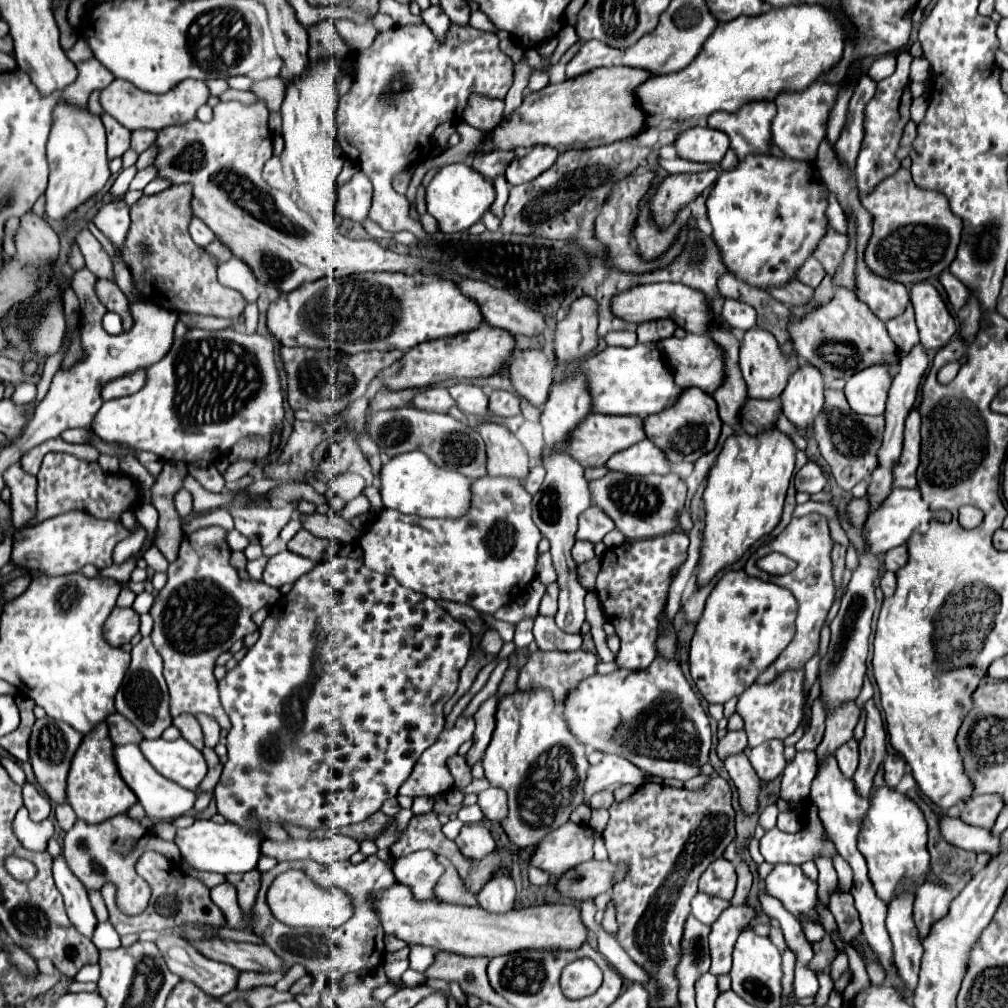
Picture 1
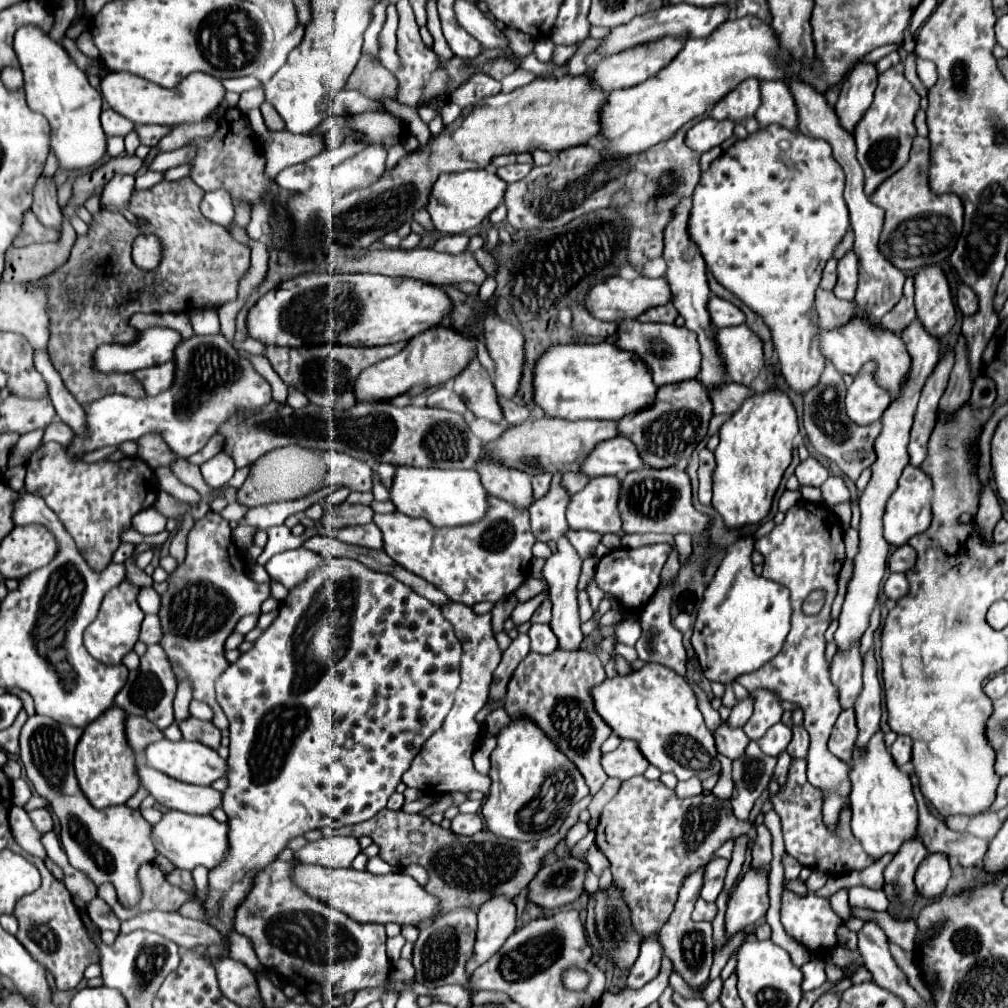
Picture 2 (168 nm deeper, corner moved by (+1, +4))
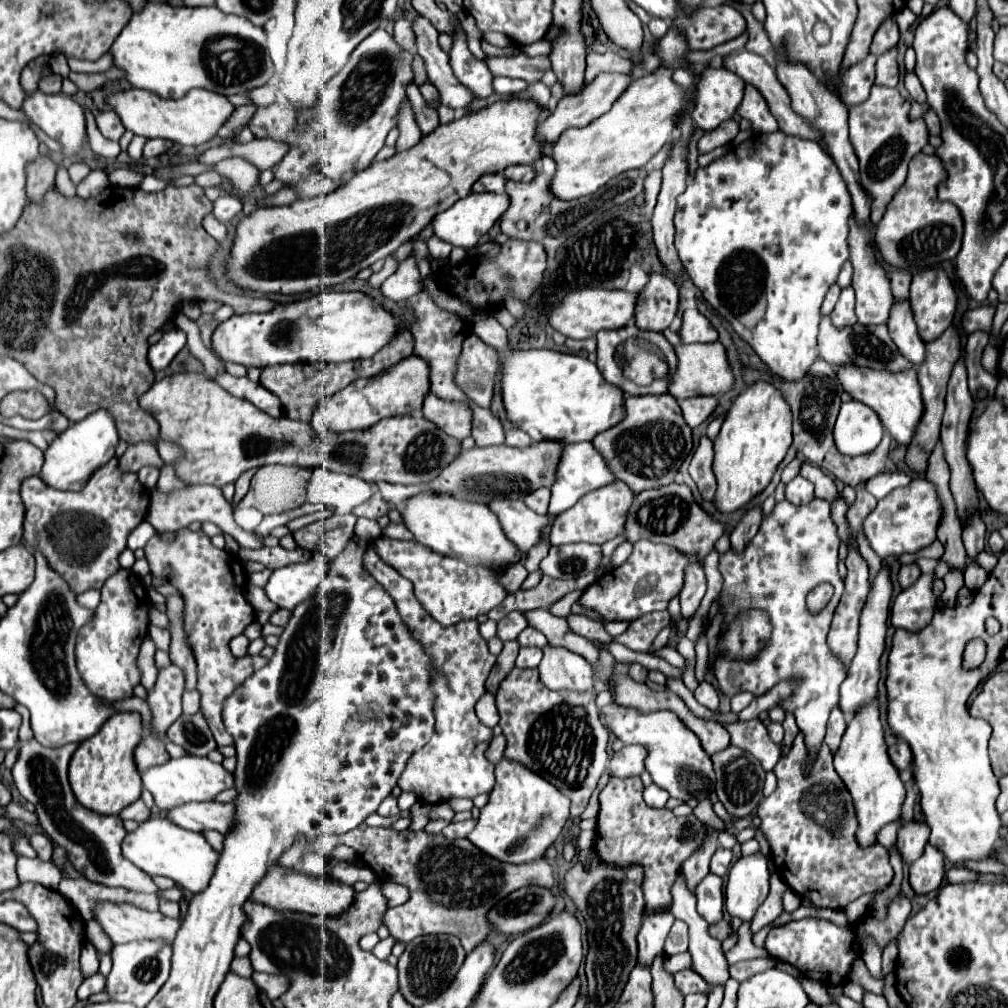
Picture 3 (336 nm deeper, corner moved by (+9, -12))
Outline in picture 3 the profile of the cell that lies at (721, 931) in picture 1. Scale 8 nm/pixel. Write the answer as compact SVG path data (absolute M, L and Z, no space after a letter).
M761 852L741 858L733 864L725 890L725 910L731 918L751 922L757 908L765 902L767 894L769 870L767 858Z

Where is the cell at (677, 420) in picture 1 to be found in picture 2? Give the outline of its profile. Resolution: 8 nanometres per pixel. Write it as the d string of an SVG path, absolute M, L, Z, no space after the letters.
M683 380L677 384L665 384L657 388L655 402L641 412L627 414L617 422L619 436L629 438L645 466L667 468L677 464L679 458L689 458L695 446L705 438L707 424L711 420L711 402L707 400L707 388L699 380Z

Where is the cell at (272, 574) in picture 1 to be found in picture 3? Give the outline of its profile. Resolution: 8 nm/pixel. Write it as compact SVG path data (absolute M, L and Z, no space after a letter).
M313 554L305 564L291 564L271 572L271 578L265 586L267 598L285 610L293 610L299 602L313 596L315 586L325 578L327 560L323 554Z

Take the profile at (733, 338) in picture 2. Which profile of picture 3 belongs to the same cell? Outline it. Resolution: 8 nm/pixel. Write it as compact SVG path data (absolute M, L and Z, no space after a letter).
M721 342L711 344L677 344L675 346L679 368L669 384L669 394L673 394L677 400L693 398L693 396L721 396L729 390L733 390L735 376L731 372L731 364L725 352L725 346Z

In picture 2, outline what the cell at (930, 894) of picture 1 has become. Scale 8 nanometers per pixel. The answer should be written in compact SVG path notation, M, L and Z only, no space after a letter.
M927 854L923 864L919 864L919 870L915 872L915 886L919 894L927 898L941 896L945 892L945 886L951 878L951 866L949 858L945 854Z

